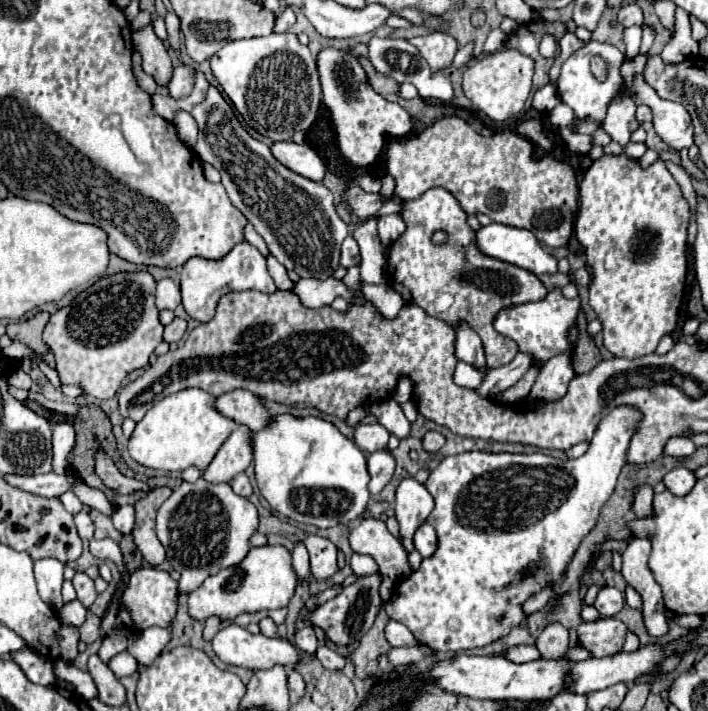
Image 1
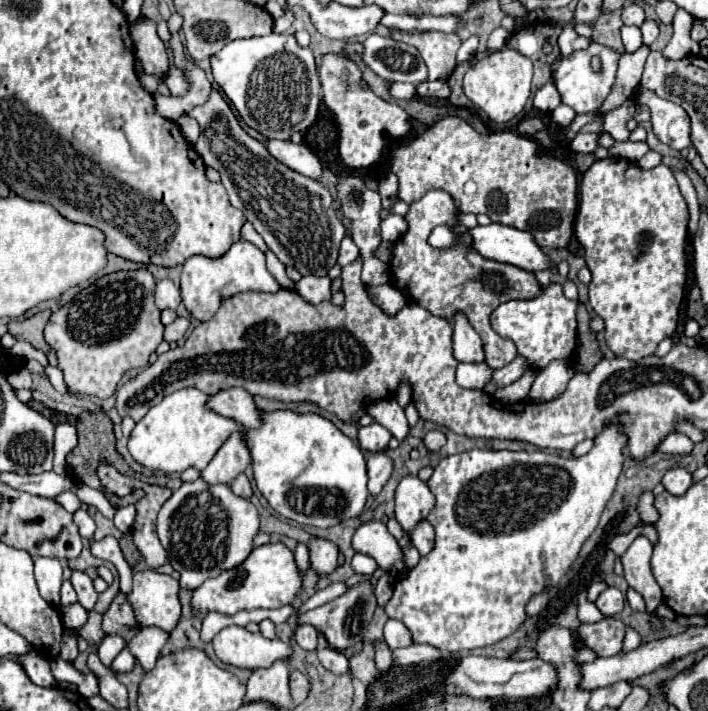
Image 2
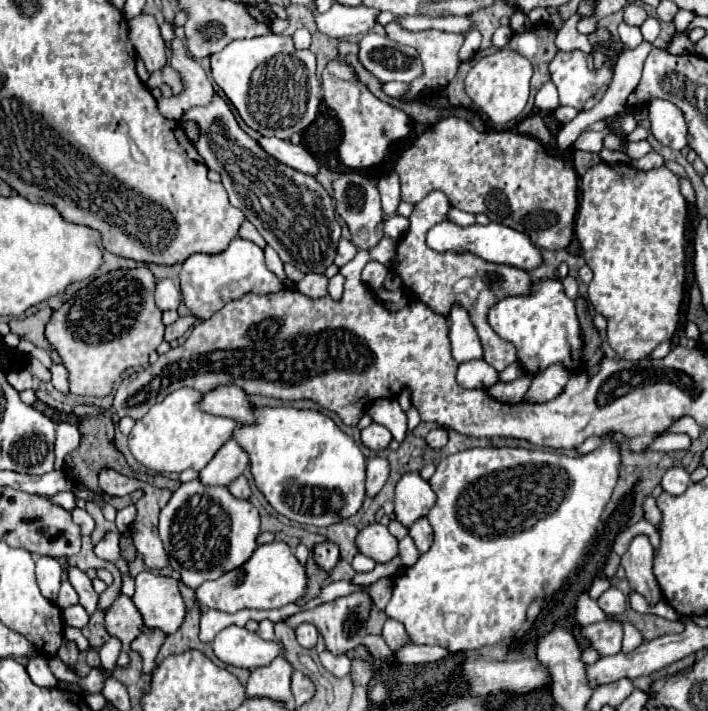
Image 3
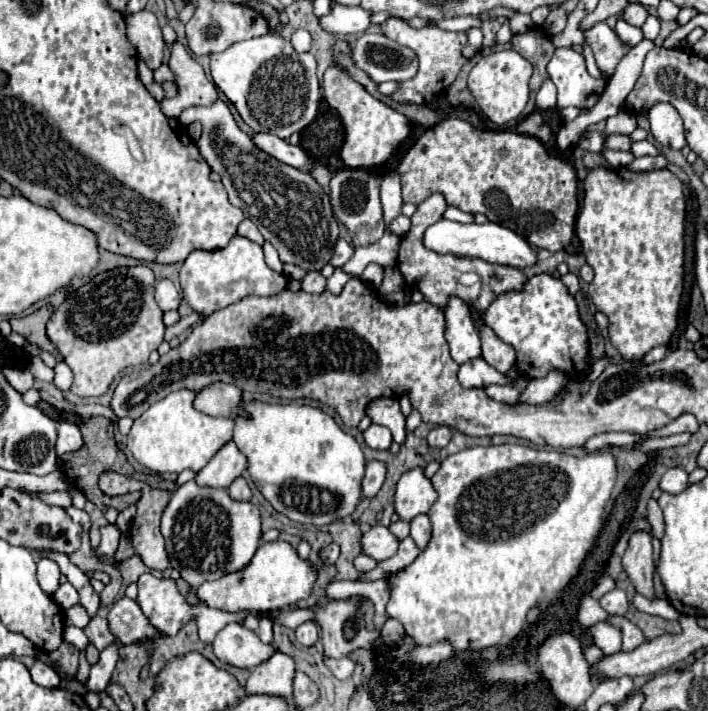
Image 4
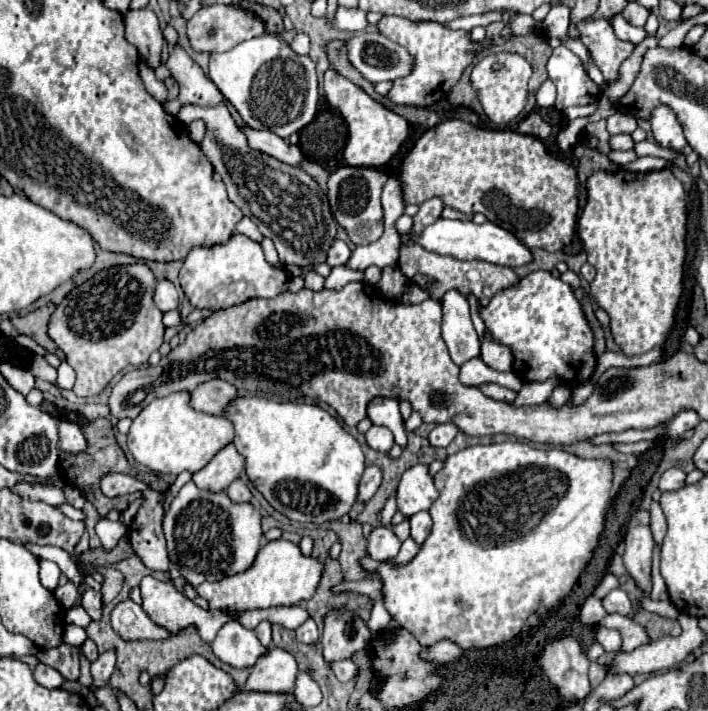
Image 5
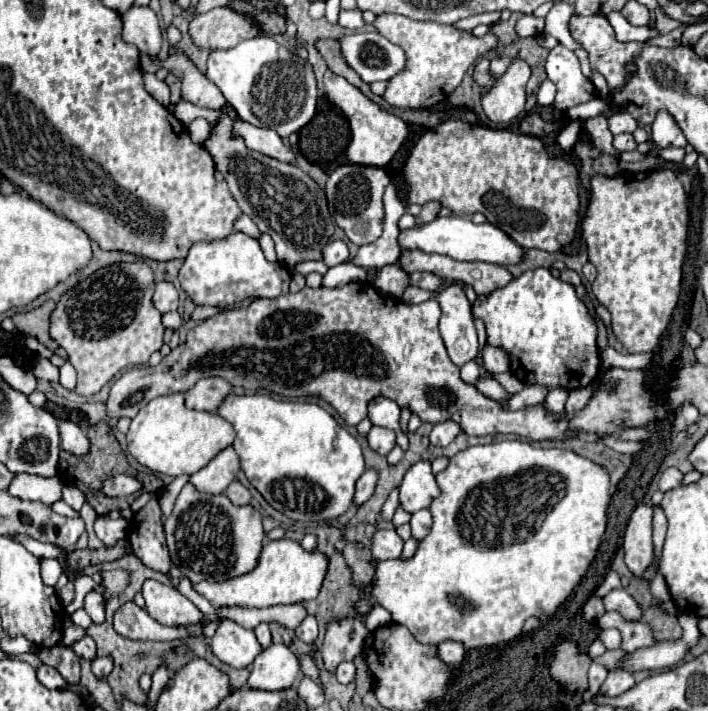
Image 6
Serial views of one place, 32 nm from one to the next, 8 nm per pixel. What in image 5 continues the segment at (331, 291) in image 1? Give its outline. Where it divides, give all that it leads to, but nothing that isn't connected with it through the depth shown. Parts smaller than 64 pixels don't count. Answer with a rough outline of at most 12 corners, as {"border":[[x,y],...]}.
{"border":[[318,272],[304,276],[304,288],[318,292],[324,288],[324,278]]}

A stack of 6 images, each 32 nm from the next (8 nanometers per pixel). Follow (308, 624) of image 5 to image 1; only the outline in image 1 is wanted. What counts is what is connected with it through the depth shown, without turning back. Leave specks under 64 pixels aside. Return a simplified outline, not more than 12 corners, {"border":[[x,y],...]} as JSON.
{"border":[[312,626],[298,630],[294,644],[306,654],[316,652]]}

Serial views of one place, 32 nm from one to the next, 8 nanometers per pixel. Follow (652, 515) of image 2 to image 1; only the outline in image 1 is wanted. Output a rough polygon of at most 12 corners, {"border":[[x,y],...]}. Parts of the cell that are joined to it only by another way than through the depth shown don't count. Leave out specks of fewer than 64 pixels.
{"border":[[640,484],[634,492],[632,512],[652,516],[652,486]]}

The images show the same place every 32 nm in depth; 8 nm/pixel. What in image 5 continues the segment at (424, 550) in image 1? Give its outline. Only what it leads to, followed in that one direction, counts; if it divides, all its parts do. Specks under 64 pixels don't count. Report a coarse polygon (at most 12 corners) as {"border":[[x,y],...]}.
{"border":[[428,512],[410,518],[412,538],[418,546],[424,544],[432,528]]}

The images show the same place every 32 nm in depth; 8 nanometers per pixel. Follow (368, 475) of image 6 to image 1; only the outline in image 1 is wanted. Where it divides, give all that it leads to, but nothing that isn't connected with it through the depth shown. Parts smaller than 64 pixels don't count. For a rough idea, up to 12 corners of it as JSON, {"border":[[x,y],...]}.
{"border":[[388,450],[368,456],[370,494],[390,482],[396,460]]}

